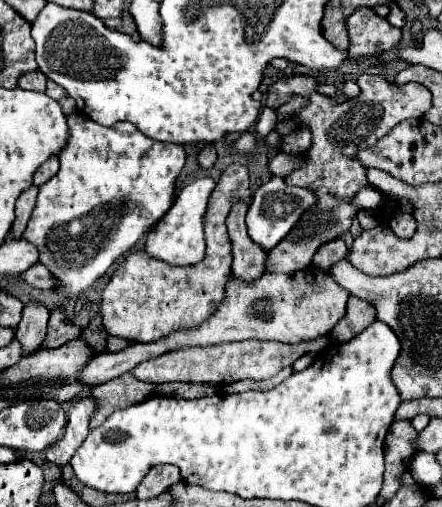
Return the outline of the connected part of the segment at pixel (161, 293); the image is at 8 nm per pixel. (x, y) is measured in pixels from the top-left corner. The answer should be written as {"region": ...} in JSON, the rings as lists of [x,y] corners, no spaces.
{"region":[[[229,165],[211,193],[207,213],[203,217],[207,253],[205,259],[189,267],[171,267],[151,259],[145,251],[133,251],[113,273],[101,299],[103,327],[109,335],[131,339],[137,343],[153,343],[165,335],[183,329],[195,329],[223,303],[225,285],[231,277],[231,239],[227,233],[227,215],[235,201],[251,205],[249,165]]]}

